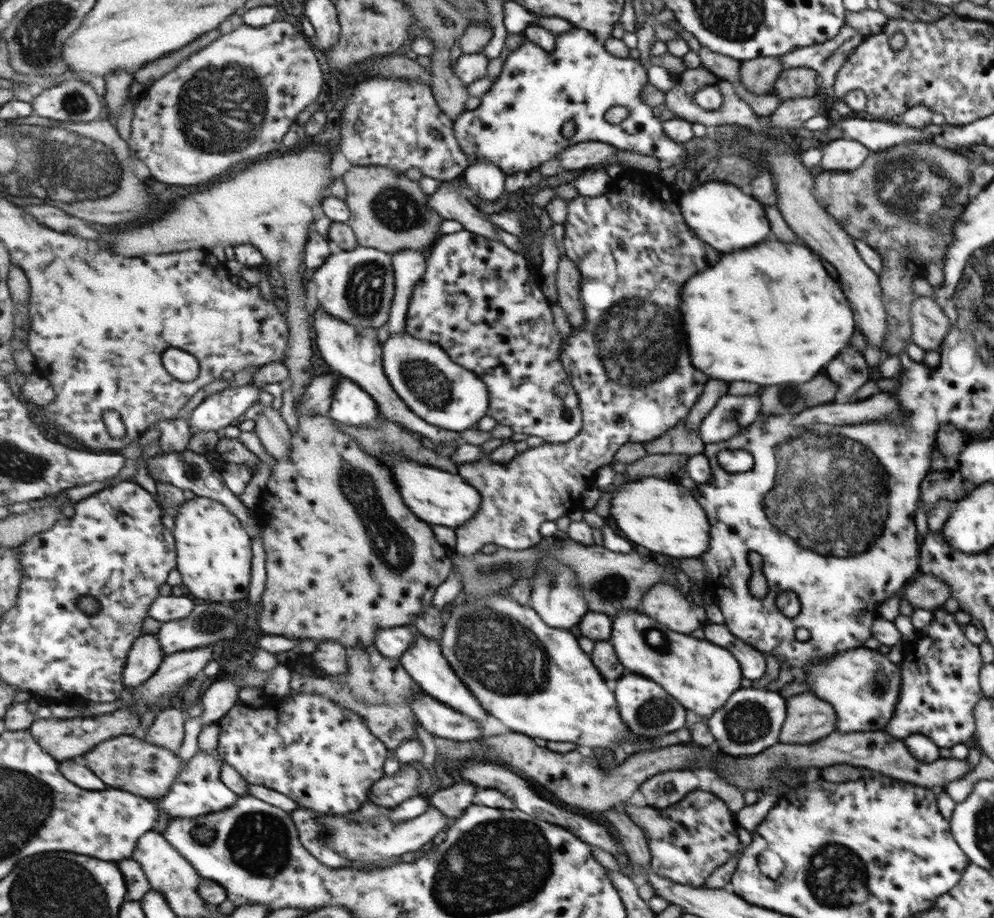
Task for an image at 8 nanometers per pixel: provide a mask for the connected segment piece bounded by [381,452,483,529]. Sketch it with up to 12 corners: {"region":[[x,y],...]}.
{"region":[[381,460],[405,504],[432,526],[457,529],[482,510],[479,489],[457,473]]}

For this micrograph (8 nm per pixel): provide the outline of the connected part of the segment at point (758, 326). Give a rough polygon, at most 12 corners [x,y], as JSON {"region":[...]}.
{"region":[[769,237],[687,284],[707,376],[813,378],[852,308],[805,246]]}

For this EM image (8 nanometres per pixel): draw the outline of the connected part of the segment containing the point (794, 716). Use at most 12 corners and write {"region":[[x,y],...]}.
{"region":[[811,692],[785,699],[779,743],[833,734],[836,712]]}

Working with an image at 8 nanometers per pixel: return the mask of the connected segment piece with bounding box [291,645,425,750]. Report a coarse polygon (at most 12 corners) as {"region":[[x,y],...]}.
{"region":[[375,645],[349,648],[345,674],[292,673],[300,692],[358,712],[389,750],[417,739],[425,693]]}

